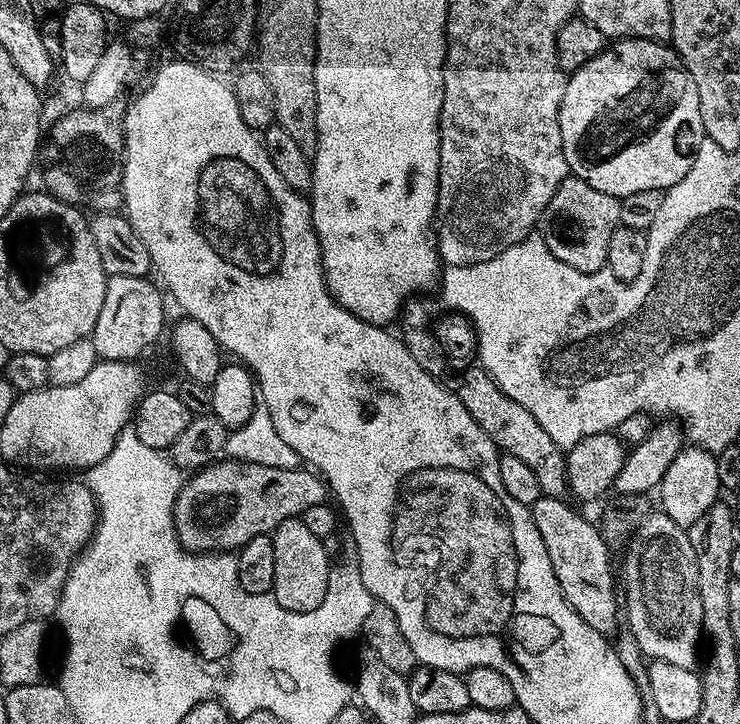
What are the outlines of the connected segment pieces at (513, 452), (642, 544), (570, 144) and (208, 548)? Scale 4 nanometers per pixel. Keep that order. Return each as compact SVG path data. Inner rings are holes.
M426 298L407 300L402 309L403 320L405 319L404 322L407 325L404 332L402 331L402 339L407 350L413 355L414 362L417 362L422 370L436 377L444 387L450 389L459 398L462 406L466 406L470 418L474 418L474 422L482 426L482 430L496 443L501 453L522 458L522 462L526 462L526 466L534 470L543 495L563 497L566 492L565 453L552 441L550 434L546 434L546 430L538 426L538 420L528 410L518 406L518 402L514 402L506 393L500 391L499 386L492 381L492 377L481 365L473 364L464 371L451 371L446 367L435 333L429 327L426 328L429 316L435 317L439 313L438 306L424 299Z
M653 511L636 528L623 553L624 580L622 576L622 596L628 599L627 631L638 642L645 657L652 660L670 662L693 670L696 665L696 651L702 644L704 623L702 622L702 598L698 598L698 566L694 558L694 546L690 546L687 531L678 526L663 512Z
M616 40L612 45L605 47L586 66L571 73L564 81L564 93L562 94L562 106L558 110L558 130L562 130L562 150L566 154L569 173L582 182L590 182L594 190L602 190L602 194L610 194L617 198L623 198L630 194L638 194L638 190L658 190L664 192L672 188L682 178L692 165L692 157L695 156L698 146L706 139L702 126L702 110L698 106L698 86L694 86L694 78L686 70L686 66L680 61L680 55L676 49L664 42L655 40Z
M231 458L201 468L183 481L180 493L176 495L176 534L180 545L190 552L231 552L235 553L250 538L267 536L276 531L276 527L287 520L301 516L310 506L325 503L326 485L315 471L307 467L275 468L265 464L243 464Z

